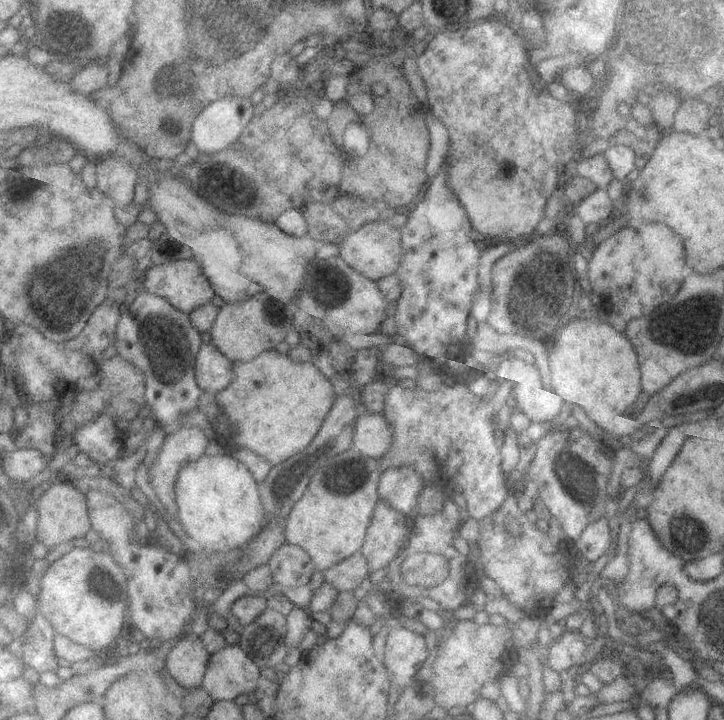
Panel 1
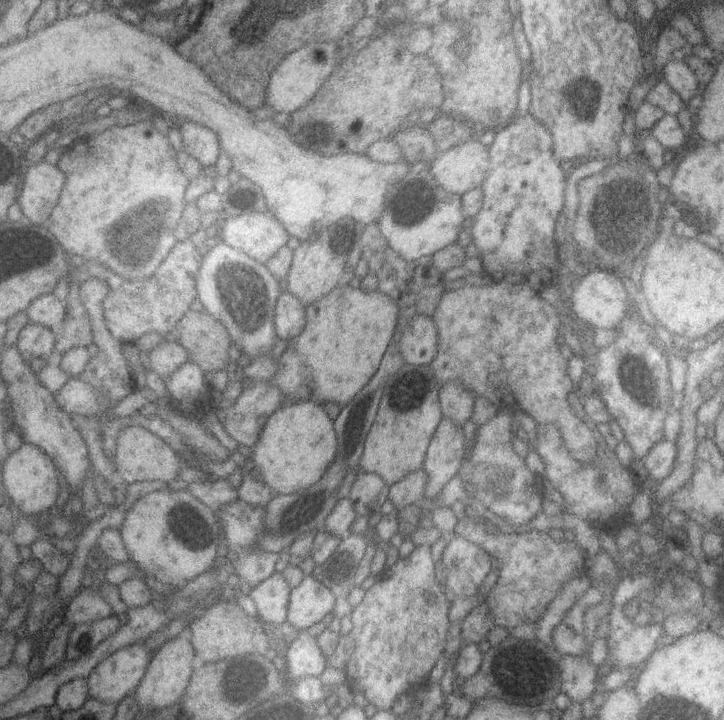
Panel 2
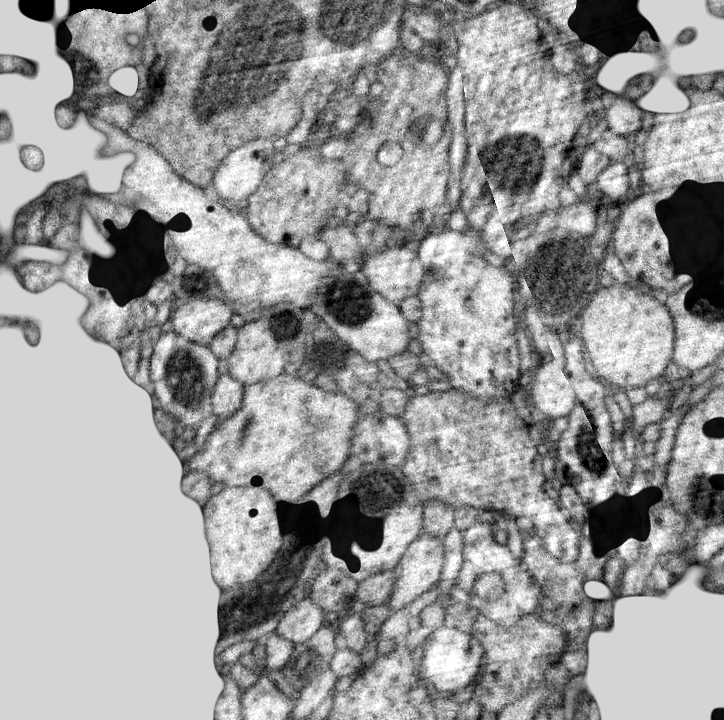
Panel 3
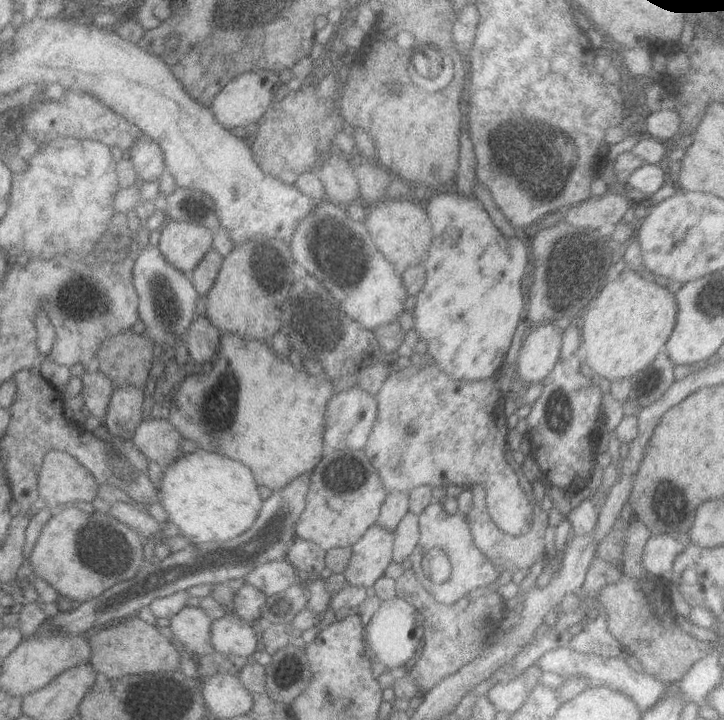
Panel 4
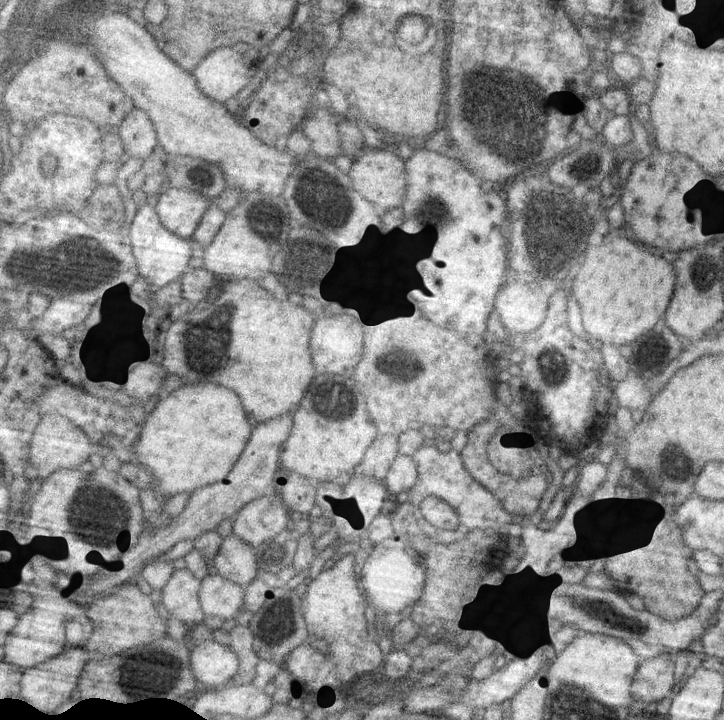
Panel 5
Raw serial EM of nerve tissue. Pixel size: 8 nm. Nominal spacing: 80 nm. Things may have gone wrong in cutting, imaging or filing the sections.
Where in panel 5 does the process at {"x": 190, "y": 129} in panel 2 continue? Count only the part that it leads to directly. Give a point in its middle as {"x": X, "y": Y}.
{"x": 140, "y": 137}

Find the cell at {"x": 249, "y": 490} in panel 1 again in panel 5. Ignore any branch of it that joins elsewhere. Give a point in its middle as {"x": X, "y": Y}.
{"x": 194, "y": 437}

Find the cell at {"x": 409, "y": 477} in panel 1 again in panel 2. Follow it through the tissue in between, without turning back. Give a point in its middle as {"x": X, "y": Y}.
{"x": 456, "y": 402}

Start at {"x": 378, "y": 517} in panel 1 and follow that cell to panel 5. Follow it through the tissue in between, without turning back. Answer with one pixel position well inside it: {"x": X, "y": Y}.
{"x": 364, "y": 496}

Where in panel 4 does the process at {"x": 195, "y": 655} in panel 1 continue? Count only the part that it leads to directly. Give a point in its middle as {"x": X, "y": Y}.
{"x": 192, "y": 628}

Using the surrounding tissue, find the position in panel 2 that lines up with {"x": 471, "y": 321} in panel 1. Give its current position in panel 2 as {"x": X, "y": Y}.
{"x": 557, "y": 235}

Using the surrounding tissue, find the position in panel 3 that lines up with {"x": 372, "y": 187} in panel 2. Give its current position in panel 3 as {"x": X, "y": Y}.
{"x": 313, "y": 282}

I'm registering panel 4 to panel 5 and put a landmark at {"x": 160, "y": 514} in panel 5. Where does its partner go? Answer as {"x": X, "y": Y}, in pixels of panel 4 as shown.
{"x": 167, "y": 560}

